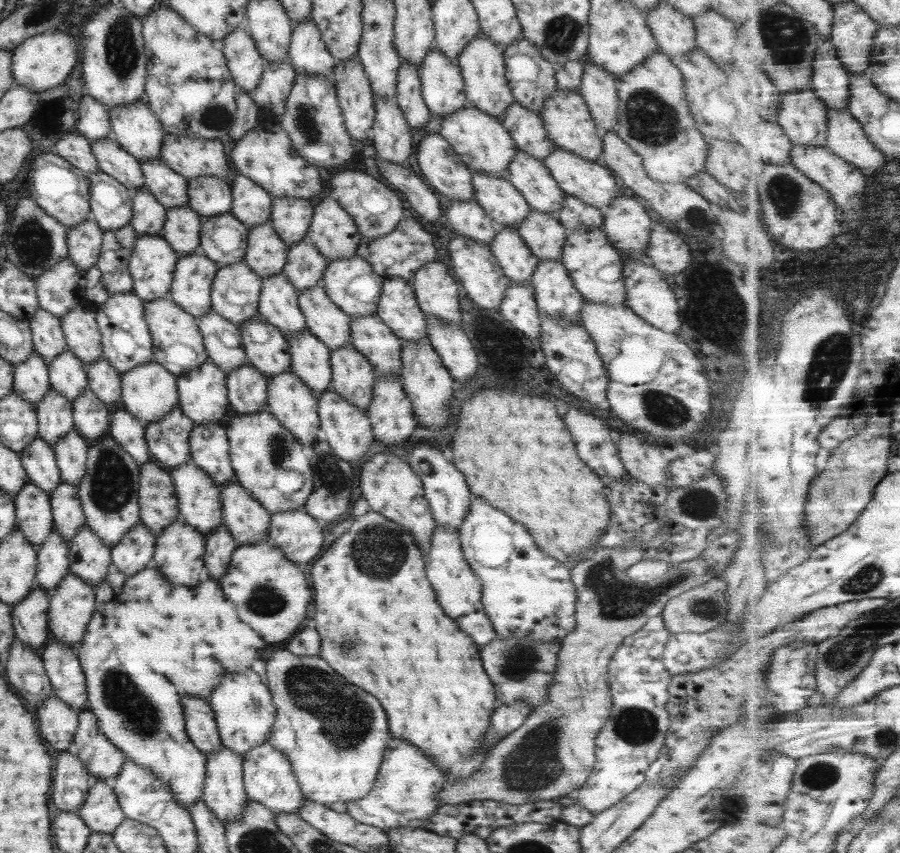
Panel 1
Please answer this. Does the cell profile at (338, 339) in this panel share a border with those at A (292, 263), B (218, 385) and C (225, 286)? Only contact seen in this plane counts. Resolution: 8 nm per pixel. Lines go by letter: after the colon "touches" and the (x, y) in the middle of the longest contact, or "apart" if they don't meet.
A: touches (308, 286)
B: apart
C: apart

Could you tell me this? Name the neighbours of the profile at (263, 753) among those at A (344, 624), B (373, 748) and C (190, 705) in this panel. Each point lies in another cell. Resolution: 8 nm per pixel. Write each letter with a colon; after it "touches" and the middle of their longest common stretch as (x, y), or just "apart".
A: apart
B: touches (288, 763)
C: apart

